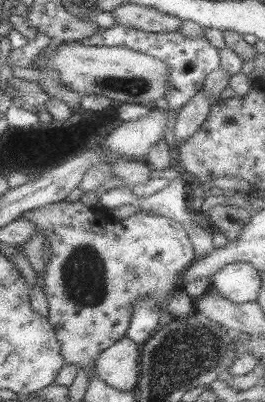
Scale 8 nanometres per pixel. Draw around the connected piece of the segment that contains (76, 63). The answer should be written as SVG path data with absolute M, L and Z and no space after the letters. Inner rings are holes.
M62 42L52 50L41 50L32 61L30 70L33 69L56 71L60 83L74 92L140 105L162 98L166 92L166 79L169 78L167 65L148 54L119 46L82 46L79 42Z

